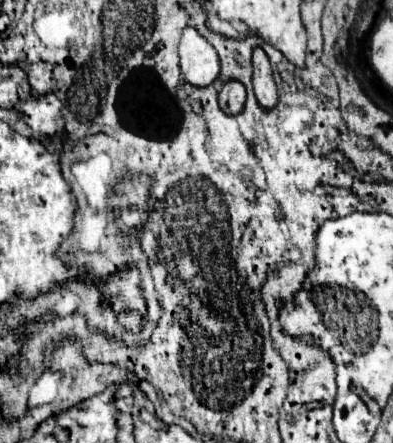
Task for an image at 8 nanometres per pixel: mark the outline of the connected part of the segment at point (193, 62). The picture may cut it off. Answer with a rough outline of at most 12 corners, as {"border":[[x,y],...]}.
{"border":[[195,27],[179,41],[185,81],[205,87],[219,77],[219,57]]}

